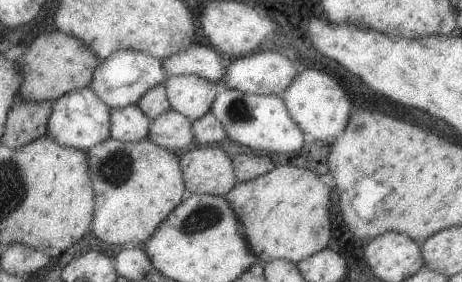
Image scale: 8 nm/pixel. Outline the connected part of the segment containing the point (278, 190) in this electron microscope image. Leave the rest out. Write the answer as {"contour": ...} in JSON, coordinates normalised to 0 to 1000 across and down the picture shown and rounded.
{"contour":[[[593,589],[580,617],[537,645],[511,645],[485,702],[498,716],[515,780],[528,794],[528,837],[563,936],[619,922],[645,936],[710,879],[714,851],[714,688],[697,631],[671,603],[636,589]]]}

